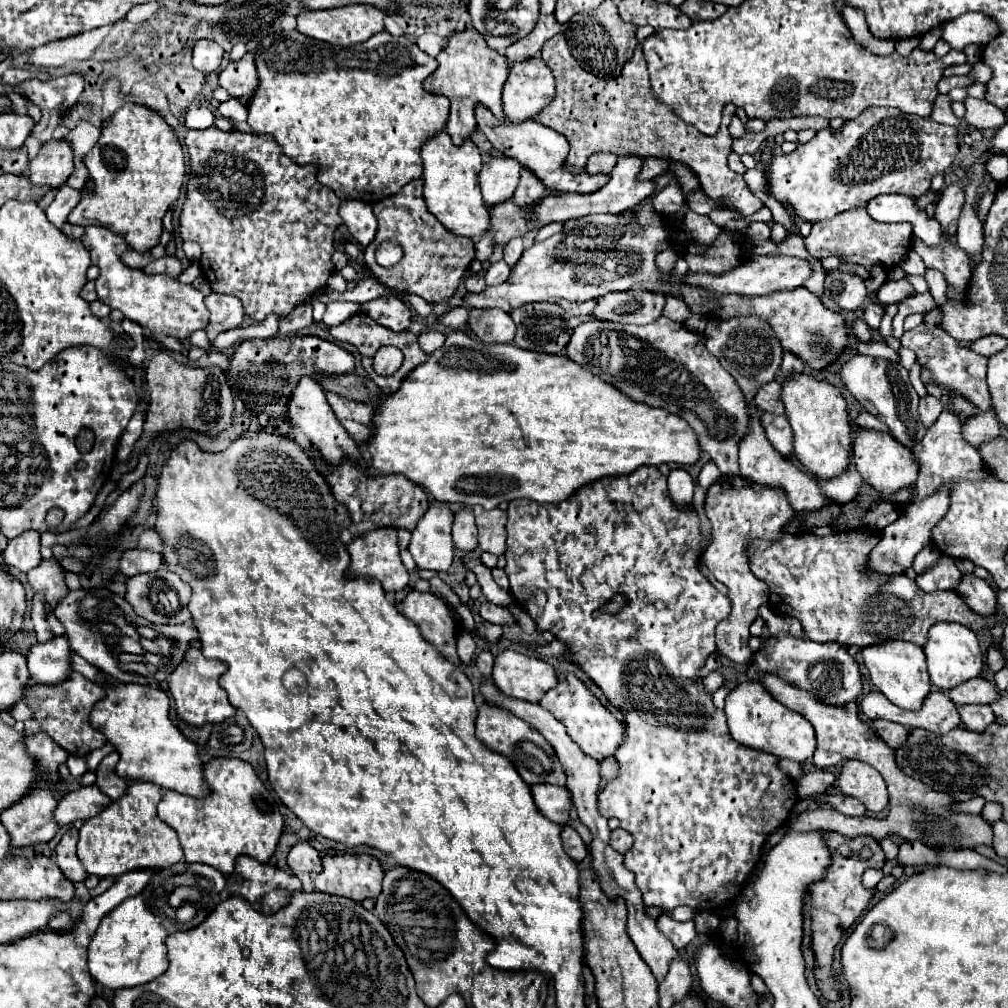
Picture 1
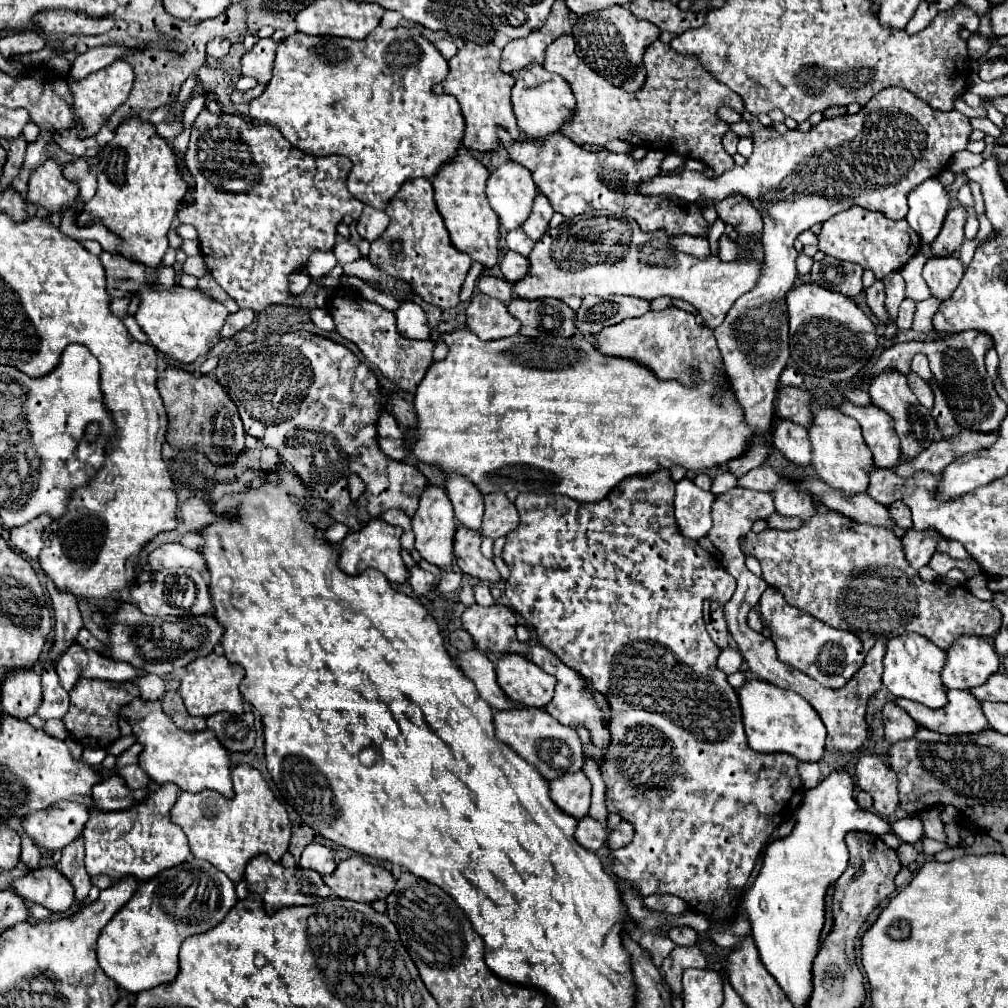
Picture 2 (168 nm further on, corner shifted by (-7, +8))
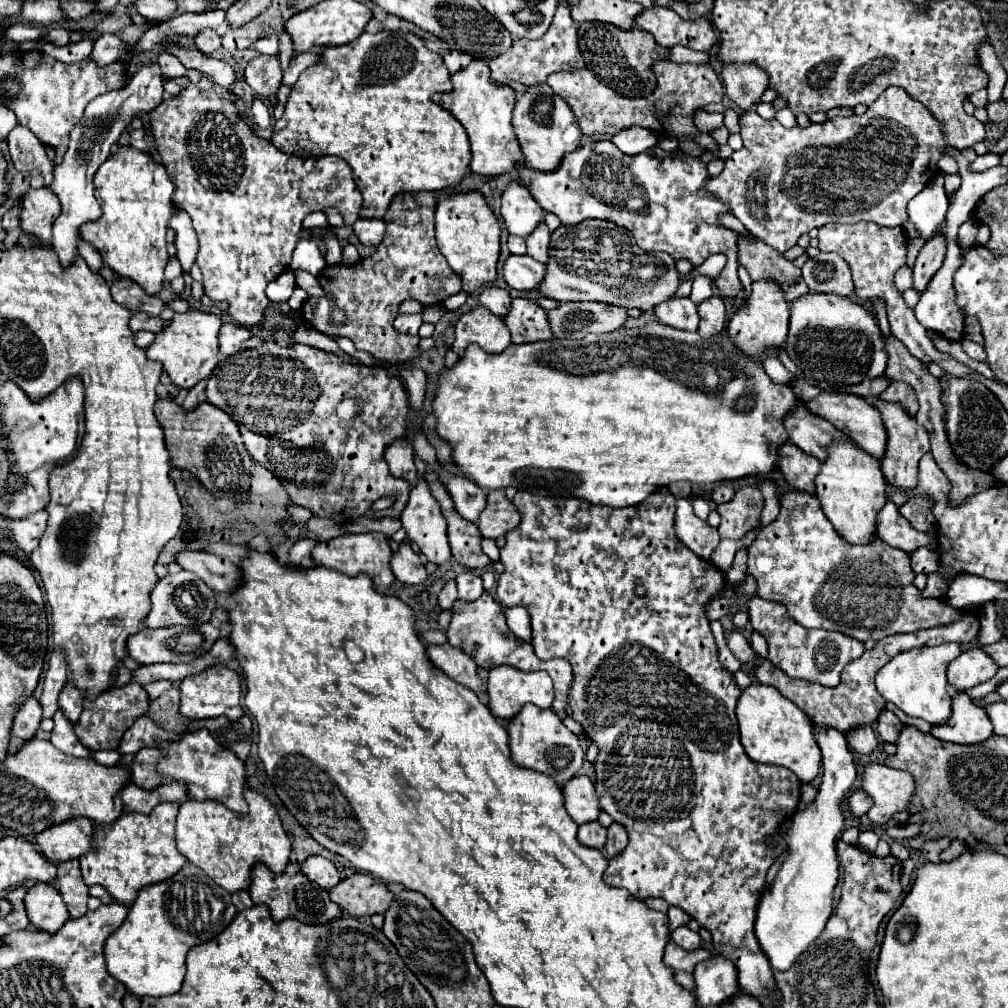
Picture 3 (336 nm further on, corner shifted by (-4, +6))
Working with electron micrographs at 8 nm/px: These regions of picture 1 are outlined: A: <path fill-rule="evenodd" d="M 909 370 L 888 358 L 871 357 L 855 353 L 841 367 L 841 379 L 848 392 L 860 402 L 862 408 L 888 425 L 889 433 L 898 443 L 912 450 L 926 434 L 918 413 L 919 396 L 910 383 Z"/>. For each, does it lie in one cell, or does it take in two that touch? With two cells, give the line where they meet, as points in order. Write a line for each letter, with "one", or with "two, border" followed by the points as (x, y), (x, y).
A: one

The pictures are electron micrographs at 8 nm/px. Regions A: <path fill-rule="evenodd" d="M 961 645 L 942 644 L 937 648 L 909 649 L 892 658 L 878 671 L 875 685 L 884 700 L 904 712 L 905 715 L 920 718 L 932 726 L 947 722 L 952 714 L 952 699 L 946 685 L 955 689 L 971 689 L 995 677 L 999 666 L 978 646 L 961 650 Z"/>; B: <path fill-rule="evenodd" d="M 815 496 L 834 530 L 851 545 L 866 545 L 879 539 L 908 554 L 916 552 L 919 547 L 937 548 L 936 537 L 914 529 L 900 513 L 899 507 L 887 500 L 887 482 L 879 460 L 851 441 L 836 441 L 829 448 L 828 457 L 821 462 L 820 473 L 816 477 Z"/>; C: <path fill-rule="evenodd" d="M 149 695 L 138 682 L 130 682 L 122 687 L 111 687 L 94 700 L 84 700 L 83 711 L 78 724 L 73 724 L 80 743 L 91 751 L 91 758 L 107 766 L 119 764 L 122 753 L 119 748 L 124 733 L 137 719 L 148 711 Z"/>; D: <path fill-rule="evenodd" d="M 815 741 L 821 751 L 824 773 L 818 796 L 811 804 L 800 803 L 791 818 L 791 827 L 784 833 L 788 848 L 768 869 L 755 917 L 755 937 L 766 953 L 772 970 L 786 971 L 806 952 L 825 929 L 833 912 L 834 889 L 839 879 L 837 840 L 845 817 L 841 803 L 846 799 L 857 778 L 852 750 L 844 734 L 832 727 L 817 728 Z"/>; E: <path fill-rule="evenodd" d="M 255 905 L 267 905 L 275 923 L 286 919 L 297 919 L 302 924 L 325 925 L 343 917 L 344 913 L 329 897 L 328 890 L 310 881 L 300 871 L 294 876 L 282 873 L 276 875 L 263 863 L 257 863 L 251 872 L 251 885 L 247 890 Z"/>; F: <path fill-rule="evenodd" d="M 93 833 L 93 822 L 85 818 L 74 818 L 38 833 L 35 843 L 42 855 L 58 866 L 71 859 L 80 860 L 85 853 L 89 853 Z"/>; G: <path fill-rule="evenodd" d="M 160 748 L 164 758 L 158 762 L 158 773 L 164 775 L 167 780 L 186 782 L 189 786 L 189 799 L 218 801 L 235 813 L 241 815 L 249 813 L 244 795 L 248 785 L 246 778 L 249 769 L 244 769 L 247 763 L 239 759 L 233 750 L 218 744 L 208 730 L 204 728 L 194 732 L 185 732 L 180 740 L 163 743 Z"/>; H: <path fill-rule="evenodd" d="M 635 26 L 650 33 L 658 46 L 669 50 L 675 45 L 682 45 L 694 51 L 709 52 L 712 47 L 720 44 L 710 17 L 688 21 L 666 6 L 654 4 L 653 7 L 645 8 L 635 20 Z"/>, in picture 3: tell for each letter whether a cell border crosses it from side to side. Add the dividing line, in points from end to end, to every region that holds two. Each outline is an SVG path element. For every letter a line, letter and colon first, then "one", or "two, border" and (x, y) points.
A: two, border (962, 651), (946, 666), (946, 680), (948, 683)
B: two, border (887, 500), (876, 515), (877, 538)
C: two, border (118, 750), (103, 749), (91, 752)
D: one
E: one
F: one
G: one
H: one

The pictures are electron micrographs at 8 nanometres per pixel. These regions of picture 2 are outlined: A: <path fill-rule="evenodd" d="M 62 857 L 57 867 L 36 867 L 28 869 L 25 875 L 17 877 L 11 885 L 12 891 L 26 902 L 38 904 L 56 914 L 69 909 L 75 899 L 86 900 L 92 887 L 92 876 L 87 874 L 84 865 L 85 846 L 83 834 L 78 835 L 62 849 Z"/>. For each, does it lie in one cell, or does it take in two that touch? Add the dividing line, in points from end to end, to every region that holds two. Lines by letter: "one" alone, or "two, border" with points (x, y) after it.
A: two, border (57, 866), (71, 883), (73, 894), (76, 898)

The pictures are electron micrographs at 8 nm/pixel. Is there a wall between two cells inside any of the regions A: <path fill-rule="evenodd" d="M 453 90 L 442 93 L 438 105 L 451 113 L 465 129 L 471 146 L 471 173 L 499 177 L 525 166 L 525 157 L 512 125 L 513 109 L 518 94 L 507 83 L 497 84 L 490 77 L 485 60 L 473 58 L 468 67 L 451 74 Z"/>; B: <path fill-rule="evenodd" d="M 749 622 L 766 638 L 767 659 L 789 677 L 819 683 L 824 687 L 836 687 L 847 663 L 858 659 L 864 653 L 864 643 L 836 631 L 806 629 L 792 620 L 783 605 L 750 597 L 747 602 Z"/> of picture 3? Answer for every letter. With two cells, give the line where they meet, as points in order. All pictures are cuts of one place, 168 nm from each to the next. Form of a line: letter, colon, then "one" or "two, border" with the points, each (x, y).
A: one
B: one

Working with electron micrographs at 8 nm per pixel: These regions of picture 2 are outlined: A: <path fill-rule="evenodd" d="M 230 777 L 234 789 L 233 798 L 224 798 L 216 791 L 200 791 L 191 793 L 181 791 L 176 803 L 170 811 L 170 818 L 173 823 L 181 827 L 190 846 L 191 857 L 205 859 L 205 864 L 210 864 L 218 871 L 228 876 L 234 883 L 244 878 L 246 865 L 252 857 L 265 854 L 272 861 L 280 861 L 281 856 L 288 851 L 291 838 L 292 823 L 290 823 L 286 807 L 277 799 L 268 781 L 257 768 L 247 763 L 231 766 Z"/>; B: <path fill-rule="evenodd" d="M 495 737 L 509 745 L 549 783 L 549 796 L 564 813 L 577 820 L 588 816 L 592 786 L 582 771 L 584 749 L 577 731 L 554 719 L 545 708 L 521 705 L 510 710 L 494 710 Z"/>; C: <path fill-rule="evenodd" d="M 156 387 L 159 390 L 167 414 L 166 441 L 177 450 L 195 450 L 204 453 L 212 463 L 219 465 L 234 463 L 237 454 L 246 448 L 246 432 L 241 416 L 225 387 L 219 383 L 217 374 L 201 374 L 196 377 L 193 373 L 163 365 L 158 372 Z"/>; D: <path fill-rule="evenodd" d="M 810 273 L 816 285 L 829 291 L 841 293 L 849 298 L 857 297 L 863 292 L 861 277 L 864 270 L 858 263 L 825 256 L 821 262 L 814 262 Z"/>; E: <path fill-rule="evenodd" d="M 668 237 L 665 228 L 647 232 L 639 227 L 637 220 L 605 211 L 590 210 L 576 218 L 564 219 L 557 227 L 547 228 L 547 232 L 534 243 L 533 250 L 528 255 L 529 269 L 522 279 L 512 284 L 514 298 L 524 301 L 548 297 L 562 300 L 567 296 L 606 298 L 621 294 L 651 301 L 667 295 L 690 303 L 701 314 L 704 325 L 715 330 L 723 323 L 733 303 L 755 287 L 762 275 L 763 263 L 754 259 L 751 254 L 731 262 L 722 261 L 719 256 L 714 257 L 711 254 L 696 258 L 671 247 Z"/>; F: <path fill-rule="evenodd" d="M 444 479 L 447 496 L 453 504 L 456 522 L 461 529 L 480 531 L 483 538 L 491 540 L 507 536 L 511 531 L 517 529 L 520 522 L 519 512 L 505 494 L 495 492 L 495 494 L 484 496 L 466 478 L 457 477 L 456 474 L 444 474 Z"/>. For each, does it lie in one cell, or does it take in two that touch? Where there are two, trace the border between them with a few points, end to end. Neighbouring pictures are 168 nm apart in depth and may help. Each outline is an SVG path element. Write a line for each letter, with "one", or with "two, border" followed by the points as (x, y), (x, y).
A: one
B: two, border (581, 770), (567, 772), (547, 781)
C: one
D: one
E: one
F: two, border (484, 496), (483, 513), (480, 530)

